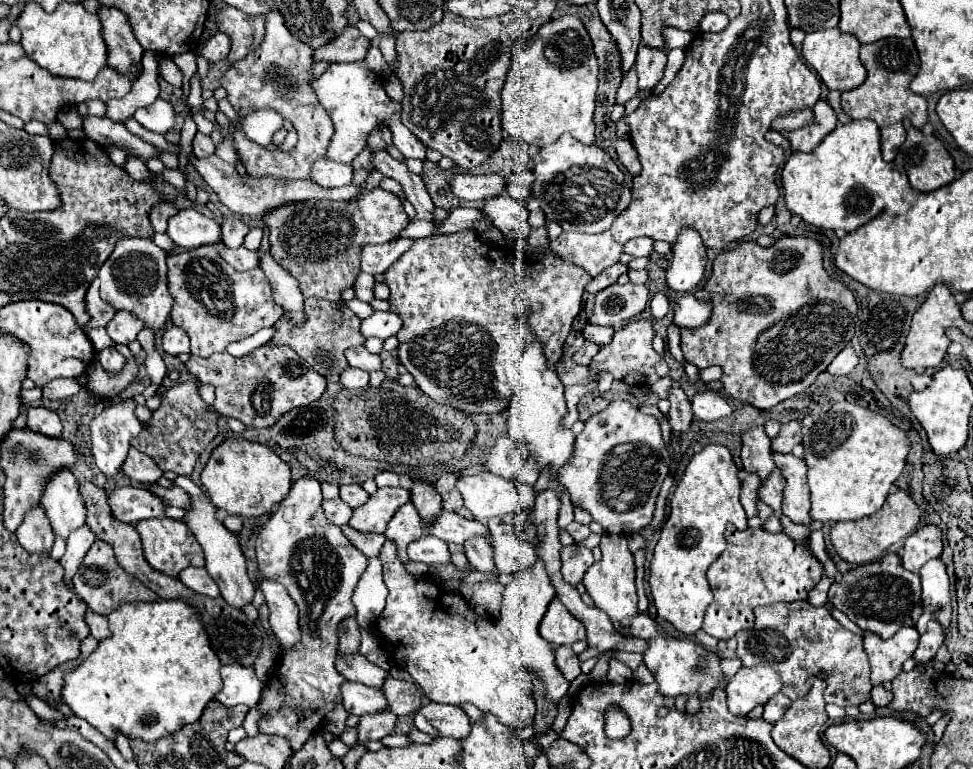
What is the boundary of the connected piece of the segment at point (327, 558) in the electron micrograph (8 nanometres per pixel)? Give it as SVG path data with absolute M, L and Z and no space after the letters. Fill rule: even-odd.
M315 478L293 482L289 496L263 524L257 538L261 576L283 584L299 606L303 642L283 654L277 678L269 682L269 690L259 700L259 708L263 710L263 720L259 722L261 732L285 736L293 750L299 750L307 736L321 728L325 714L341 700L339 690L347 680L335 666L339 652L337 632L339 622L357 616L351 594L367 568L367 558L347 540L341 528L327 522L321 502L321 484ZM277 694L283 694L279 706L275 706Z

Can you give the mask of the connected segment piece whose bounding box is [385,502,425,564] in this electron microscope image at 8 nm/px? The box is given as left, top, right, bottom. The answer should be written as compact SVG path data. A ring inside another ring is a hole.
M411 502L403 504L397 514L391 518L391 522L387 524L387 530L385 530L385 536L389 540L395 542L397 550L399 550L399 560L403 564L409 562L407 558L407 546L419 538L419 536L425 536L425 530L423 530L423 522L415 510L415 506Z

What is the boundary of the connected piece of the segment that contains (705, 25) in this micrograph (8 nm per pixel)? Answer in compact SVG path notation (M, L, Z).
M711 12L701 20L699 30L703 30L703 32L723 32L727 28L727 24L729 24L729 18L723 12Z

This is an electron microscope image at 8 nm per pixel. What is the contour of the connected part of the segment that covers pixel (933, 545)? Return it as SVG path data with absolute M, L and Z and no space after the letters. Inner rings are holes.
M925 524L917 528L903 546L903 566L911 572L919 572L929 560L939 558L943 552L943 532L939 526Z

